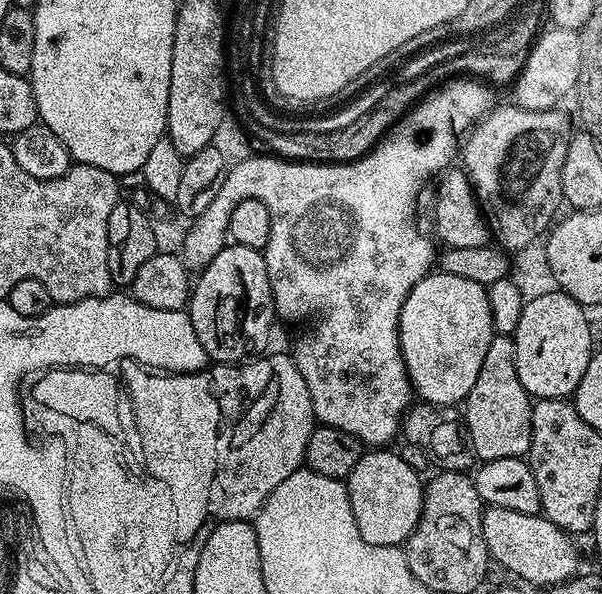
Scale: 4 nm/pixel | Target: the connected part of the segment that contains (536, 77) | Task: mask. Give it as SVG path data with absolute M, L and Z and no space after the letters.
M559 28L546 30L533 42L530 56L514 83L516 89L514 102L521 110L550 110L559 107L560 101L564 97L567 99L575 88L580 58L579 33Z

